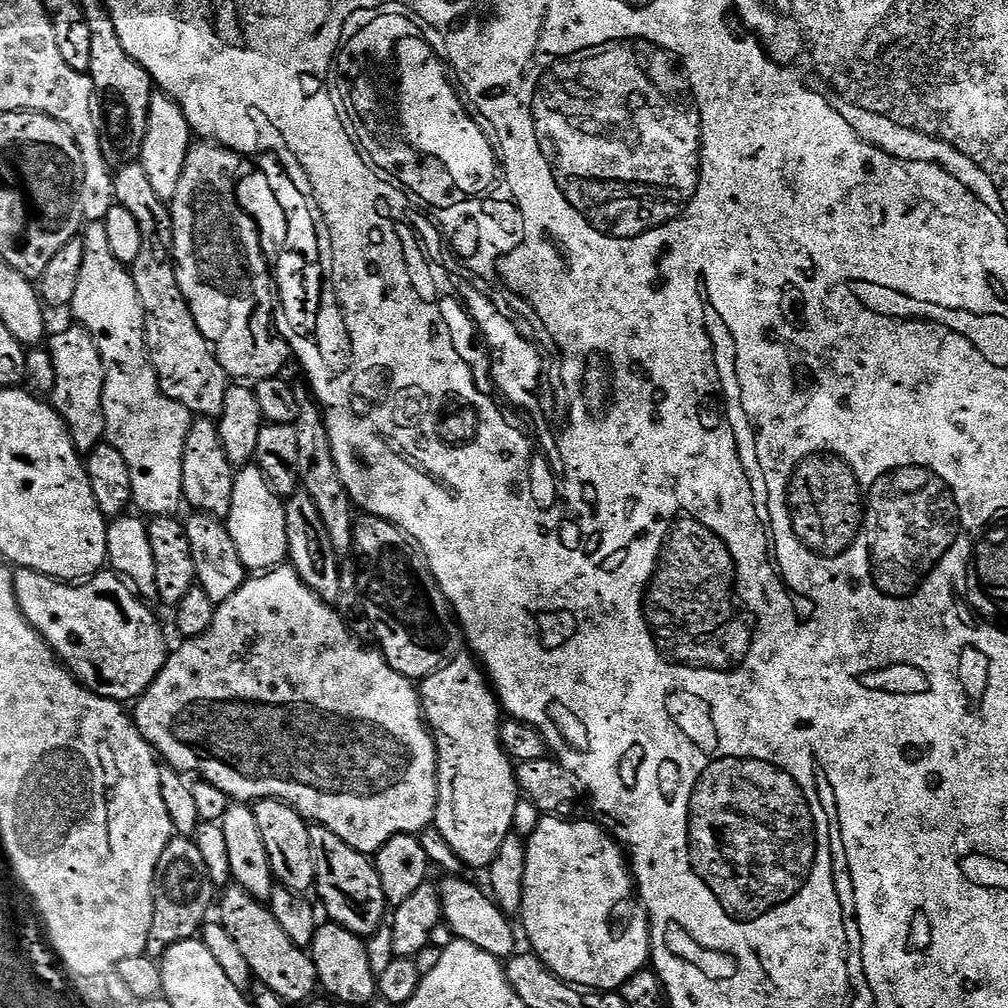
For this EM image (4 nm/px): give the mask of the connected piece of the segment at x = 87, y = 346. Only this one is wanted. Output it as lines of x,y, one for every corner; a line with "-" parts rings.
71,326
56,332
47,341
46,350
54,362
54,390
50,403
64,419
68,432
74,438
80,436
104,436
104,363
94,346
94,340
85,328

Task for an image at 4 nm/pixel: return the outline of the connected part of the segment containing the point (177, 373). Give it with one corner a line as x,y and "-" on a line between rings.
138,162
123,165
115,173
112,185
116,191
115,203
126,206
130,214
138,222
138,230
142,230
142,251
138,258
130,265
130,271
134,278
134,286
138,290
138,298
142,302
144,311
144,337
148,343
148,357
156,371
156,377
160,380
160,389
174,402
181,404
186,410
192,412
196,418
219,418
222,414
222,406
226,398
226,390
230,387
230,378
222,370
216,353
207,336
198,330
198,322
192,313
190,301
182,294
176,277
176,266
172,258
172,213
169,205
154,194
154,185
146,170

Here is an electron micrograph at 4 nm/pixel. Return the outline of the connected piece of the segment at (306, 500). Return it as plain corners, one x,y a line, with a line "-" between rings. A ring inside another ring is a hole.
298,490
293,496
287,497
286,538
288,539
288,560
298,578
329,605
335,605
340,589
341,561
330,542
330,534
326,530
326,522
318,515
318,506
314,506
314,498
303,490

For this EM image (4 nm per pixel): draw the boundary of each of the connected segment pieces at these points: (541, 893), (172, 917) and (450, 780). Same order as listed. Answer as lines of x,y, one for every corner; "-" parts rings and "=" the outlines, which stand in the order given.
548,814
541,819
534,834
527,837
526,843
526,874
524,875
524,889
522,890
522,906
518,913
518,919
524,923
524,932
528,935
527,947
552,971
559,980
565,980
568,984
575,984
581,990
620,990
632,976
646,968
651,957
651,934
649,932
648,917
643,911
637,910
629,920
621,922
617,928
612,928
612,919
616,916
620,904
624,904
634,896
634,881
630,871
629,861
623,847
607,831
604,832
596,824
588,820
560,820
559,815
=
177,835
166,846
162,858
158,858
158,866
154,870
152,883
154,918
150,922
146,953
149,958
159,961
166,954
166,950
170,950
170,946
193,939
209,919
208,911
211,908
213,911
217,896
217,885
208,877
206,862
202,862
202,854
198,854
195,839
=
463,654
454,658
448,666
419,681
420,708
424,712
424,722
436,744
436,799
435,831
446,838
450,849
469,869
486,870
494,862
502,842
513,835
514,810
522,799
520,787
516,785
514,761
504,749
500,739
502,709
495,691
475,656

